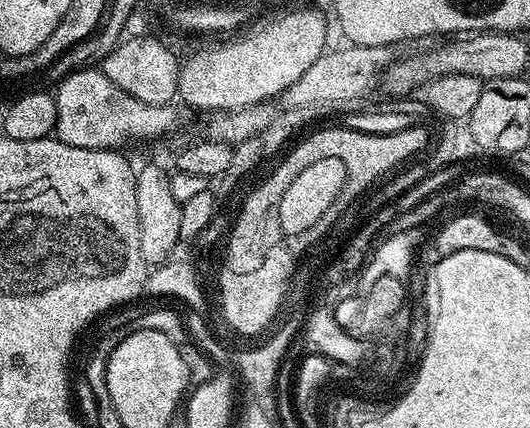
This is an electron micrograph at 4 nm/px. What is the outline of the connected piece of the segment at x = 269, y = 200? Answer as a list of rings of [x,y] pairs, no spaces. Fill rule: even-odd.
[[[318,128],[311,136],[306,136],[298,145],[294,144],[288,154],[286,164],[278,169],[266,184],[259,188],[258,192],[253,192],[247,201],[241,202],[238,217],[233,217],[230,235],[226,241],[224,249],[225,267],[235,272],[243,272],[244,270],[255,269],[259,265],[259,261],[266,255],[267,249],[271,244],[276,244],[276,240],[282,235],[280,230],[280,198],[284,198],[284,193],[288,190],[288,185],[295,180],[297,176],[308,166],[312,166],[312,162],[320,162],[320,158],[336,158],[342,156],[343,160],[349,163],[352,173],[352,181],[350,191],[358,192],[362,188],[365,180],[372,180],[378,173],[394,170],[399,167],[402,156],[417,157],[424,148],[427,147],[426,132],[422,128],[402,128],[399,132],[382,132],[377,136],[374,132],[357,132],[354,128]]]

